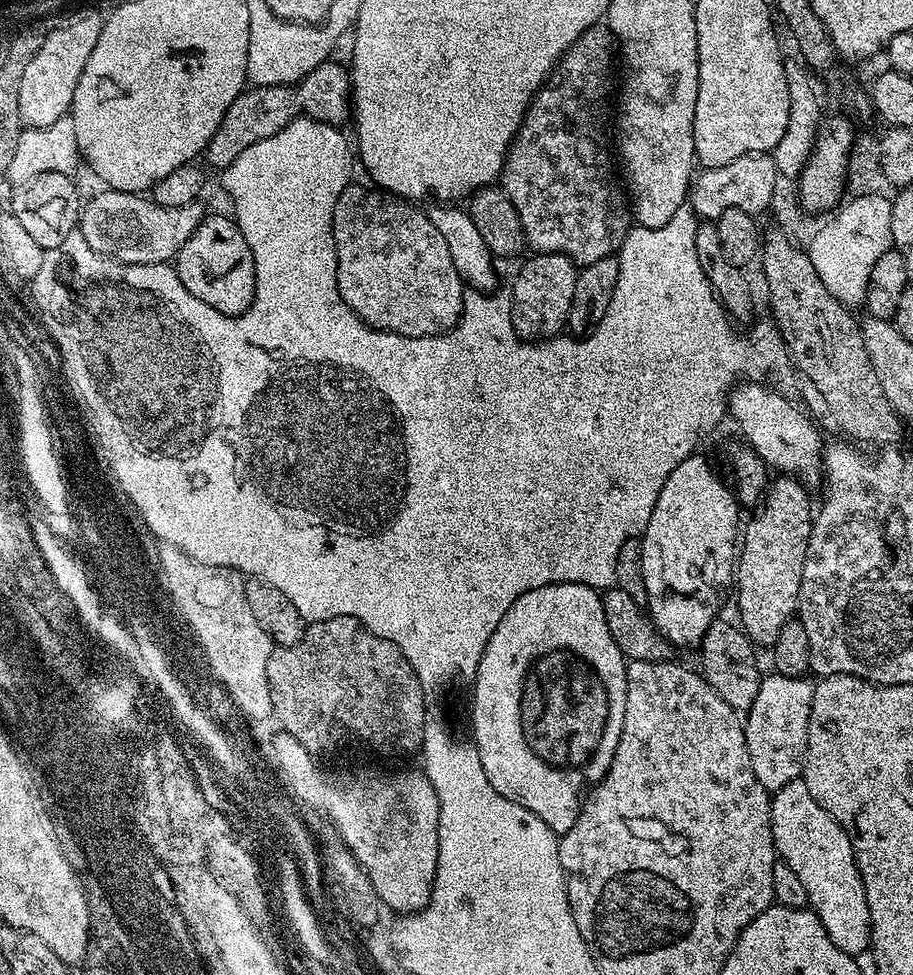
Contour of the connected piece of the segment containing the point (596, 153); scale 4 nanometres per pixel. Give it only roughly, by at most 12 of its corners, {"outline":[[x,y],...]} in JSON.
{"outline":[[611,30],[528,103],[502,191],[533,253],[613,255],[630,204],[604,131]]}

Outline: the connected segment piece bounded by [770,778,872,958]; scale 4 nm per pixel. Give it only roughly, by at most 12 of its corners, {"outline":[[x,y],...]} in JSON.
{"outline":[[803,778],[771,793],[776,855],[847,956],[870,910],[846,830]]}

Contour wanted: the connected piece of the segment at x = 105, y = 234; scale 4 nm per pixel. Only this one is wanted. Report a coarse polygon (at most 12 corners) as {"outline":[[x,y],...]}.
{"outline":[[135,192],[83,201],[82,238],[123,264],[168,264],[206,215]]}

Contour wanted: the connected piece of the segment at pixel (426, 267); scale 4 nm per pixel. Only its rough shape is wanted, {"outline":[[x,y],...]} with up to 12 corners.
{"outline":[[349,182],[336,281],[371,328],[447,334],[466,285],[415,203]]}

